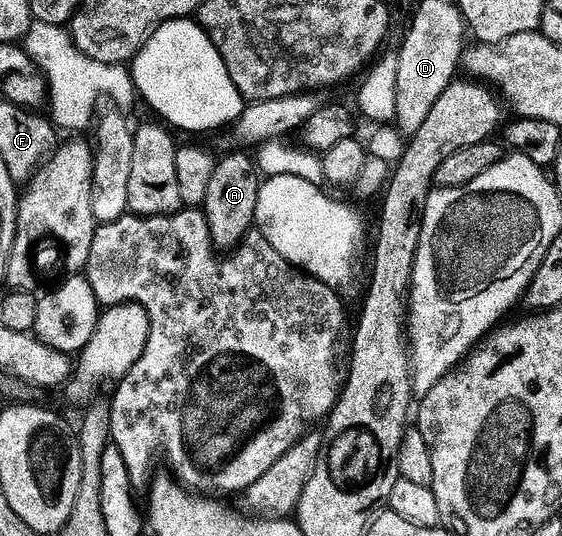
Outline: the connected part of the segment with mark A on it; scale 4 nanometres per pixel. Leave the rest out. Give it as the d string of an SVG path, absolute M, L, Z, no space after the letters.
M236 152L217 159L214 178L206 189L202 211L208 223L208 233L218 246L238 241L248 231L253 231L258 210L258 194L262 183L255 159L249 154Z

